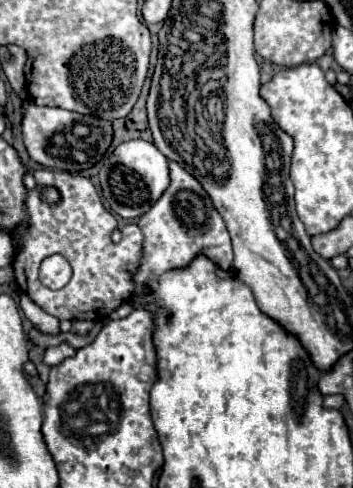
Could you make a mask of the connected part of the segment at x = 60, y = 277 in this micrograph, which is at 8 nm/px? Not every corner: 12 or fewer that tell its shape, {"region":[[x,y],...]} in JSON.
{"region":[[59,253],[45,257],[39,279],[58,290],[71,279],[69,261]]}

